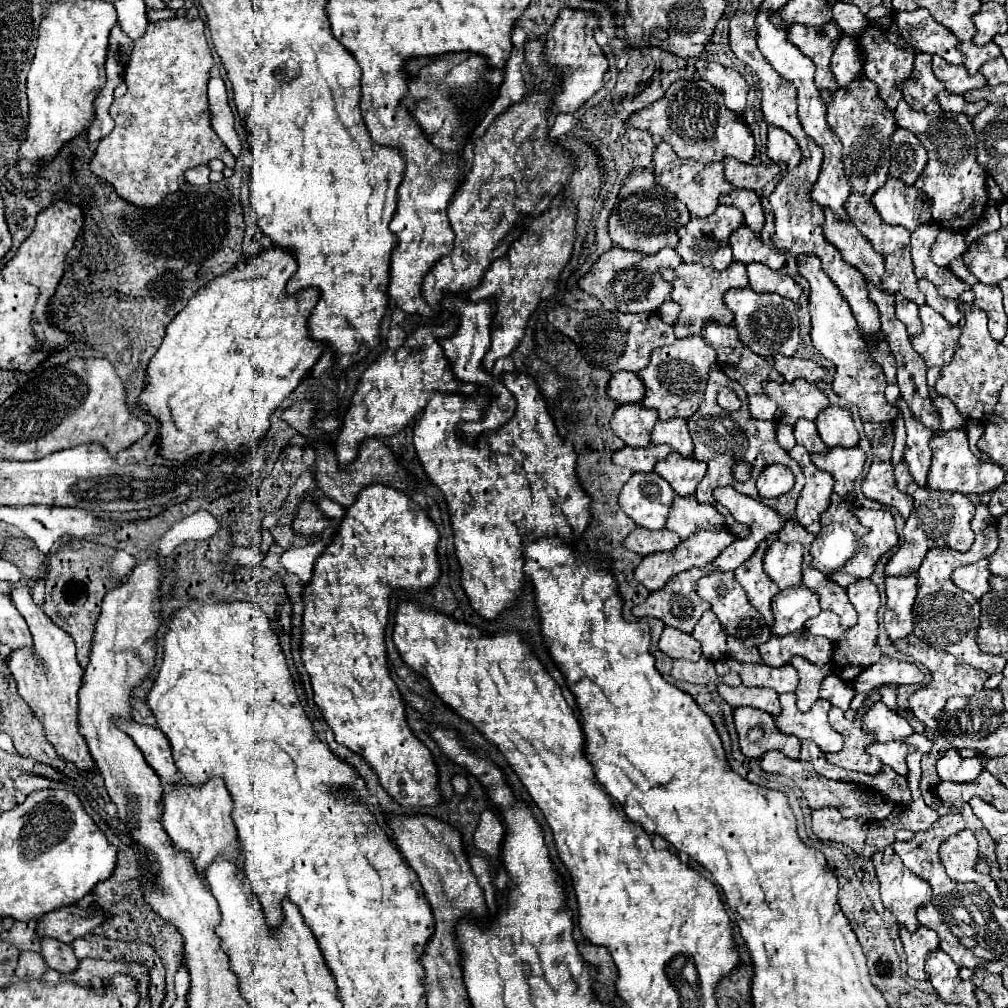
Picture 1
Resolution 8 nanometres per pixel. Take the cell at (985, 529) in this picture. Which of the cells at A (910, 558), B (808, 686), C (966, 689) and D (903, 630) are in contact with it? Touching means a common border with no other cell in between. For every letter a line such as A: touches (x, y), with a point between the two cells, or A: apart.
A: touches (949, 546)
B: apart
C: touches (951, 654)
D: touches (914, 603)

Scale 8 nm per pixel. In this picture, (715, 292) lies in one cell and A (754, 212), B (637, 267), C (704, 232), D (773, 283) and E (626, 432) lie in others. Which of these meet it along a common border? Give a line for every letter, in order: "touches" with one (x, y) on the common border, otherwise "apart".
A: apart
B: touches (667, 280)
C: touches (708, 266)
D: touches (747, 275)
E: apart

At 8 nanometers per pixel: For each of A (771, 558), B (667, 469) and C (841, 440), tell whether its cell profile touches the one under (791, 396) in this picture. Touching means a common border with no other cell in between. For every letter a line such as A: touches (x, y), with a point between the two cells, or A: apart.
A: apart
B: apart
C: touches (821, 410)

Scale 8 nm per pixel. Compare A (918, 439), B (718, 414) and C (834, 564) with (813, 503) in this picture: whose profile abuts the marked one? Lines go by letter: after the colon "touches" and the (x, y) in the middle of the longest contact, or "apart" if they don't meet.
A: apart
B: touches (802, 472)
C: touches (822, 513)

